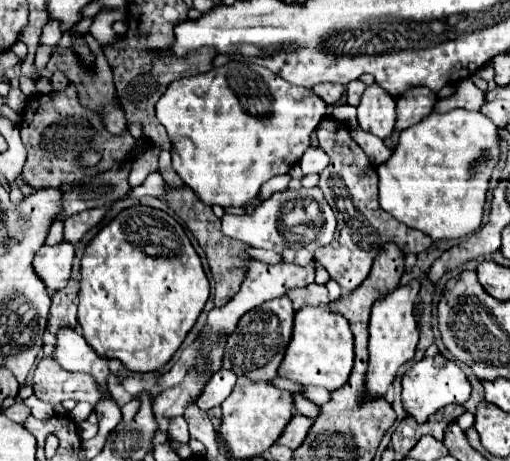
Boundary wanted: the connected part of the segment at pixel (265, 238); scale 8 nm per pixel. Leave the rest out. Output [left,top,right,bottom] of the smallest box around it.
[221,189,337,253]

